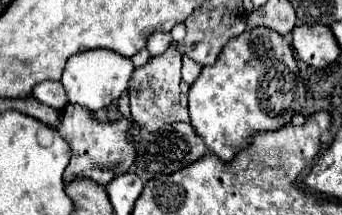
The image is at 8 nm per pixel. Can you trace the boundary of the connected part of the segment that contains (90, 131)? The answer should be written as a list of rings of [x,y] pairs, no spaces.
[[[66,105],[60,117],[62,119],[58,125],[58,133],[68,141],[72,149],[70,165],[64,171],[64,183],[74,181],[76,177],[84,177],[92,179],[98,185],[106,185],[116,177],[114,171],[116,165],[118,165],[118,175],[124,175],[132,167],[136,151],[128,141],[128,129],[130,129],[128,119],[120,119],[118,123],[108,123],[108,121],[98,123],[90,117],[90,111],[80,105]]]

